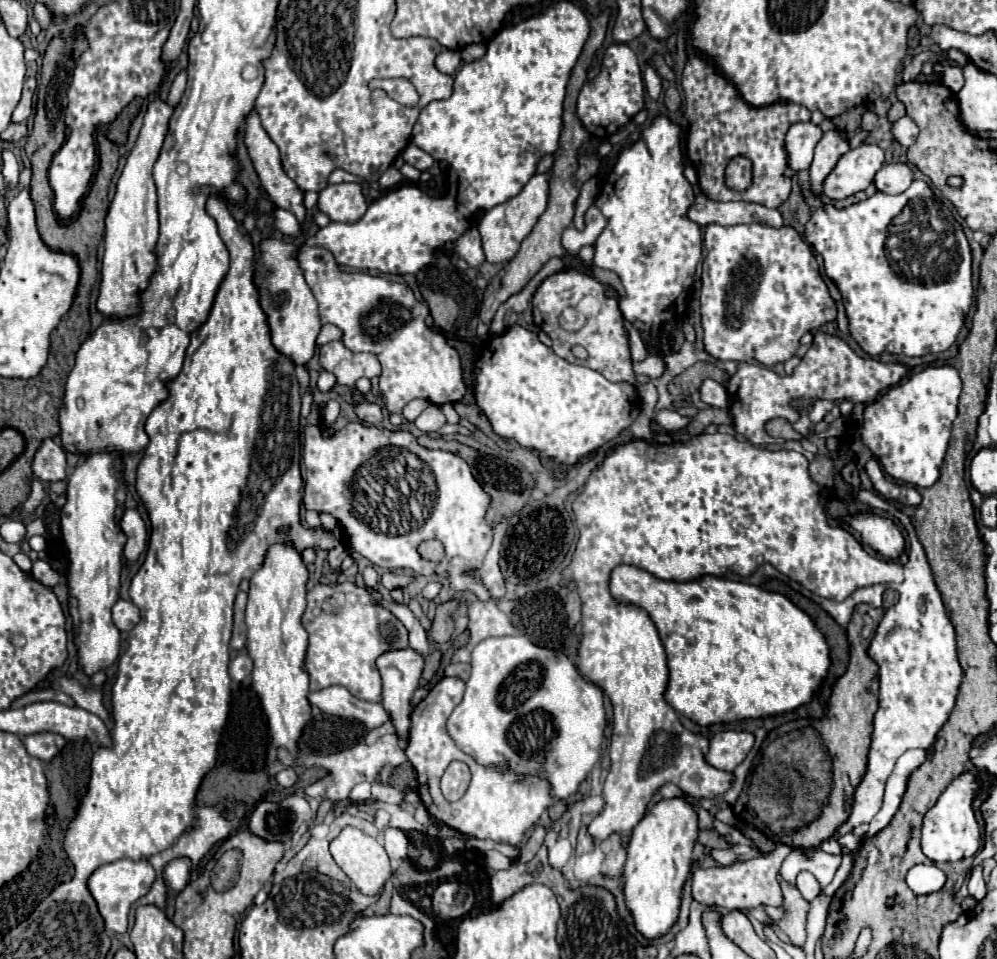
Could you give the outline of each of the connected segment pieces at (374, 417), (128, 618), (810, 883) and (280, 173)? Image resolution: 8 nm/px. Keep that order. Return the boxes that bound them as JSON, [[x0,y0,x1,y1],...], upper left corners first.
[[356,396,382,424],[112,598,140,632],[796,872,820,902],[244,110,306,222]]

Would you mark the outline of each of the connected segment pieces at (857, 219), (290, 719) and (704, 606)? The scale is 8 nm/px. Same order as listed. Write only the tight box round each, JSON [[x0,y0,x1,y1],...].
[[804,180,974,356],[246,540,310,754],[610,564,830,726]]

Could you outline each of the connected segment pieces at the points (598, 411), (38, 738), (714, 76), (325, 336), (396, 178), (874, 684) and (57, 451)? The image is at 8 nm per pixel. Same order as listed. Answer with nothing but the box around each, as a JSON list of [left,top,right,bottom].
[[474,324,640,466],[22,732,66,762],[682,46,812,208],[316,324,340,346],[380,166,402,188],[780,604,882,848],[32,438,66,482]]

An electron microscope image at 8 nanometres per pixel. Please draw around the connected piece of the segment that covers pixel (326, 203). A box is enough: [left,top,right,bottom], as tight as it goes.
[318,184,368,222]

